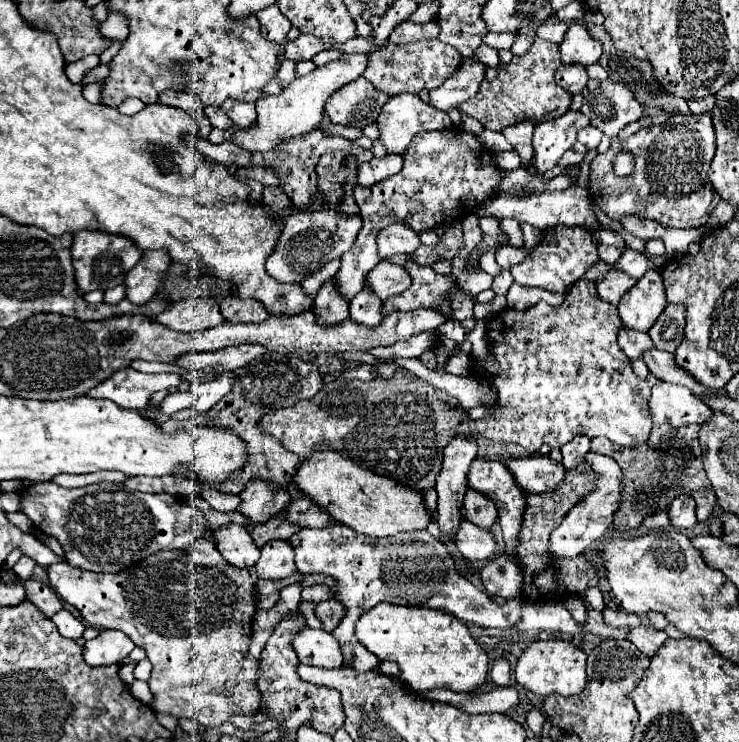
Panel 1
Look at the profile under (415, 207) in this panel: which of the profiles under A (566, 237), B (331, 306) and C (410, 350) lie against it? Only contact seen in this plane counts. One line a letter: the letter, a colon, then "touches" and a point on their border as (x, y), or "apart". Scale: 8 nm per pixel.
A: apart
B: touches (340, 290)
C: apart

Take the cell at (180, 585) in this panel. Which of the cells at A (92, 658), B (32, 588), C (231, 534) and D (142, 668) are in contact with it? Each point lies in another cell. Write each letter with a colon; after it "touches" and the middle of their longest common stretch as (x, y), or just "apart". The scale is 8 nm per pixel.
A: touches (123, 632)
B: touches (54, 591)
C: touches (224, 558)
D: touches (152, 667)

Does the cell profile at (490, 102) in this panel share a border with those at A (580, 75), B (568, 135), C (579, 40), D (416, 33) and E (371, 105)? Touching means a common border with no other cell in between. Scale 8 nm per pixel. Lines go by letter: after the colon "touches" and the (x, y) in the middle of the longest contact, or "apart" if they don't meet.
A: touches (560, 85)
B: touches (553, 118)
C: touches (560, 54)
D: apart
E: apart

